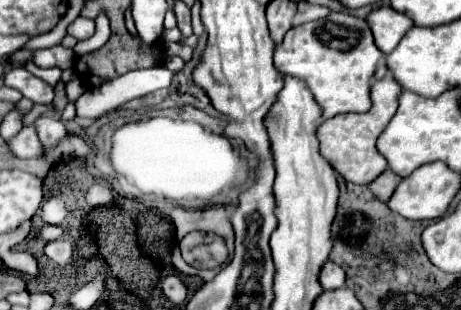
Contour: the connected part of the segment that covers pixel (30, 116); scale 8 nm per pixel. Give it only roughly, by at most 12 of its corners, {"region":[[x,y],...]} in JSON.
{"region":[[35,104],[23,118],[24,126],[30,126],[41,115],[54,111],[54,105]]}

